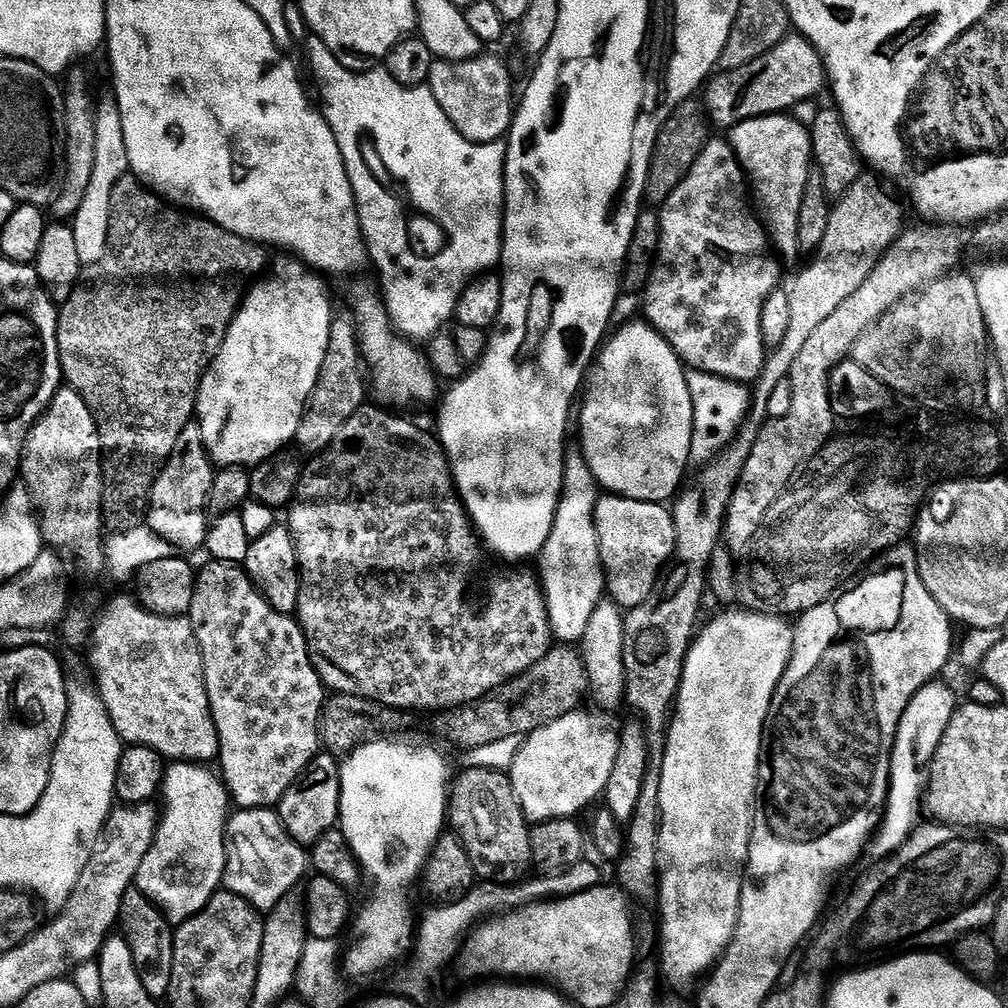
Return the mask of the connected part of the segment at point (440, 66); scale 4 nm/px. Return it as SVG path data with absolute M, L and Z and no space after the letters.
M481 54L473 60L435 59L426 86L438 98L442 114L450 118L454 130L475 144L504 140L512 127L514 96L512 76L496 56Z

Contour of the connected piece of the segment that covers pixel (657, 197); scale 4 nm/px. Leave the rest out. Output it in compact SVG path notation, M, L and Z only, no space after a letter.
M696 98L681 102L666 118L654 142L654 150L646 174L644 200L647 203L656 204L652 206L663 206L670 198L670 194L678 190L678 182L682 182L682 178L690 174L690 166L694 166L698 154L702 154L705 144L710 139L708 128L710 129L710 124L706 119L706 109L703 103Z

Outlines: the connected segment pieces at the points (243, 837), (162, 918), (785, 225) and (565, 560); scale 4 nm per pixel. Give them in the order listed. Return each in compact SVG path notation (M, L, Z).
M241 808L229 815L225 854L228 861L225 863L223 887L240 895L261 914L271 912L285 895L296 888L294 886L300 879L305 879L304 871L310 868L305 845L293 840L280 820L279 811L270 808Z
M133 886L126 890L122 898L118 928L130 946L130 954L134 954L134 966L138 969L138 978L146 994L157 1002L163 1001L170 990L170 974L174 974L173 925L146 894Z
M795 115L750 118L730 130L732 149L736 151L738 162L744 168L764 231L775 251L785 261L801 255L798 242L799 210L802 208L803 195L806 194L808 173L814 168L812 133L792 116Z
M569 451L564 458L564 489L560 491L554 526L538 557L538 575L548 599L552 635L568 646L583 641L586 626L590 626L590 614L594 614L606 596L604 567L596 533L597 499L598 485L590 466L584 461L583 452Z

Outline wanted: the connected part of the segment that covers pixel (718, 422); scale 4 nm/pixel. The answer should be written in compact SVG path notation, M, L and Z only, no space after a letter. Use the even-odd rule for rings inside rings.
M695 370L688 372L688 389L694 410L692 427L692 460L711 462L736 439L741 425L750 412L750 392L743 383L723 380L721 376L710 376Z

